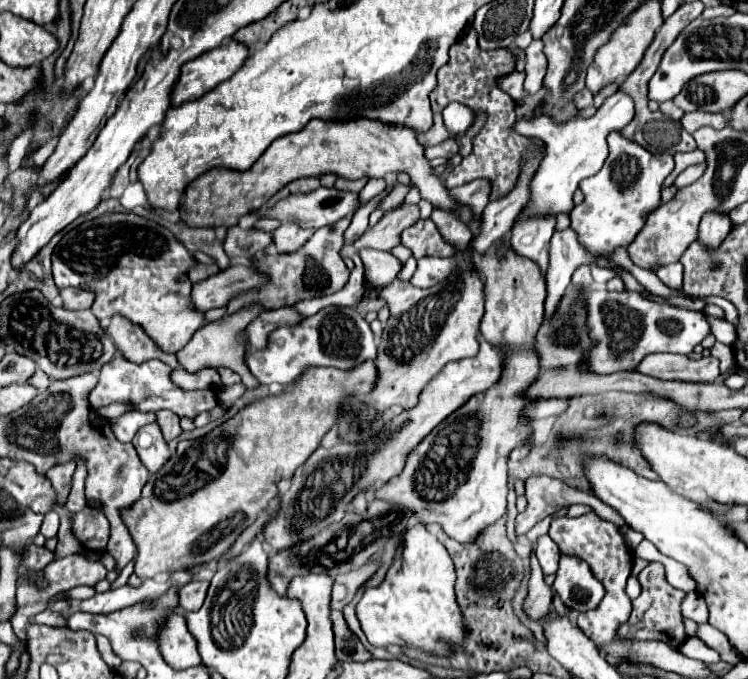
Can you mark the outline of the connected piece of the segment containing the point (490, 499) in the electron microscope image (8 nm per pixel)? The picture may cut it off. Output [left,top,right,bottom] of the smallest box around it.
[375,250,547,544]

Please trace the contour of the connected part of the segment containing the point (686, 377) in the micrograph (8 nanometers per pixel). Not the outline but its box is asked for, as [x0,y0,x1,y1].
[635,354,719,382]

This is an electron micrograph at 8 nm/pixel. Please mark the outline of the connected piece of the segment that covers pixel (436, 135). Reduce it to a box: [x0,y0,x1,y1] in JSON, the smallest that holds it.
[417,114,449,146]

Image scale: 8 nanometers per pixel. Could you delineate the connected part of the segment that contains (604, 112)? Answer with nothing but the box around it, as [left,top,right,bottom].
[515,92,634,216]

